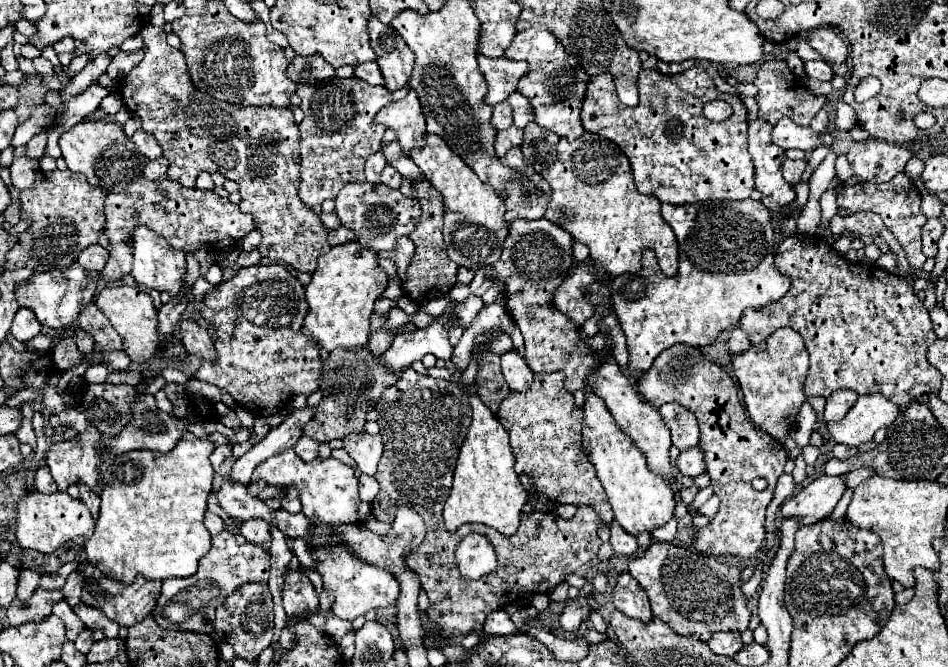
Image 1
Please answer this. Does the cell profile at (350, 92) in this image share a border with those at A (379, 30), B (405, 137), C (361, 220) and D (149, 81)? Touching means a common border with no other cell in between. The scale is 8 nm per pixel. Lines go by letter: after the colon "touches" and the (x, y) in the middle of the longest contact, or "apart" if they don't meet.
A: touches (392, 91)
B: touches (387, 105)
C: touches (339, 191)
D: touches (299, 170)

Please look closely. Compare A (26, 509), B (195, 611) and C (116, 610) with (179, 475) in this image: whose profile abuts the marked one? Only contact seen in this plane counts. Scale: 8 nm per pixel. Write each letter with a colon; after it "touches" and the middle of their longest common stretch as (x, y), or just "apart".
A: touches (93, 531)
B: touches (197, 565)
C: touches (118, 579)

